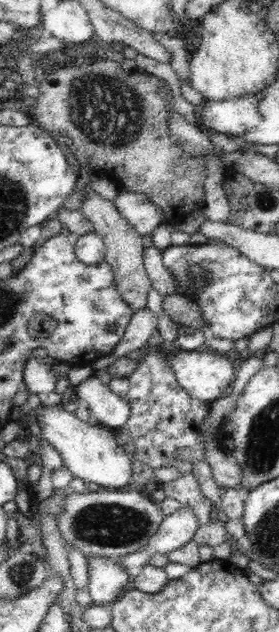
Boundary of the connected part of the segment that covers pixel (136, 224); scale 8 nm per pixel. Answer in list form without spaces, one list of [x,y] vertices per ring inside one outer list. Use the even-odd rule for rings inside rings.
[[[121,190],[114,200],[119,214],[143,237],[165,223],[160,208],[144,194]]]

